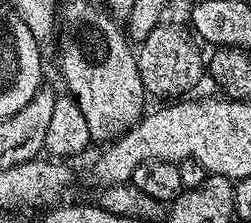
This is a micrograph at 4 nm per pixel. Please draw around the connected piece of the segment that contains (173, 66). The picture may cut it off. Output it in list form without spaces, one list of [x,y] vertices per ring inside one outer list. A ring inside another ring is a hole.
[[[162,23],[155,27],[155,31],[151,31],[151,35],[147,35],[147,39],[139,42],[139,48],[136,50],[139,79],[143,79],[143,87],[150,98],[180,98],[188,94],[185,93],[188,89],[196,87],[201,76],[206,76],[207,61],[203,53],[201,57],[202,46],[198,38],[184,24],[182,25]]]

